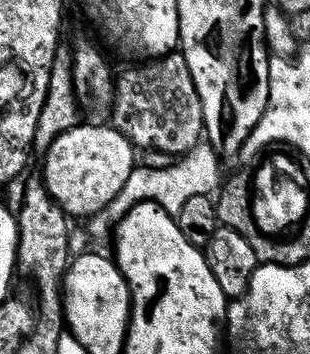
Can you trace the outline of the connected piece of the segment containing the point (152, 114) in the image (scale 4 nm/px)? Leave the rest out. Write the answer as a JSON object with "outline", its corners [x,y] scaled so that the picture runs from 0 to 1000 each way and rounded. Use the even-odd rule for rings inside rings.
{"outline":[[[558,147],[535,164],[429,186],[439,186],[429,198],[371,223],[374,263],[355,305],[358,353],[390,367],[455,427],[606,438],[665,379],[652,282],[639,271],[626,215],[613,215],[613,181],[600,181],[590,150]]]}

